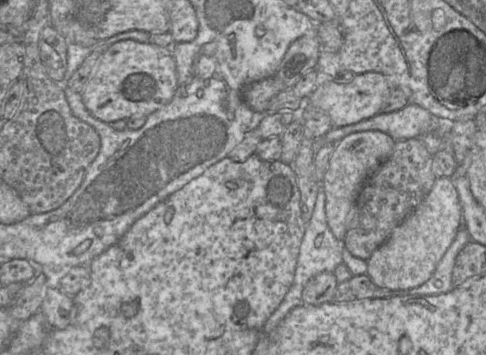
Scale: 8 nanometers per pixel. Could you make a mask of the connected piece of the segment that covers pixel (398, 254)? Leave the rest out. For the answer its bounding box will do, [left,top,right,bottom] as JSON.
[367,177,463,290]

